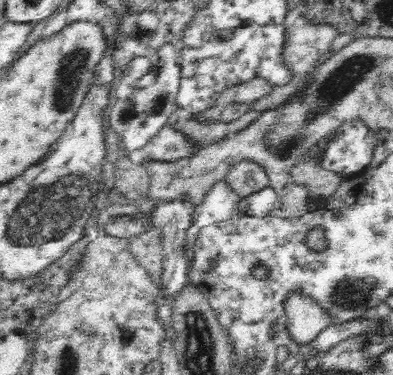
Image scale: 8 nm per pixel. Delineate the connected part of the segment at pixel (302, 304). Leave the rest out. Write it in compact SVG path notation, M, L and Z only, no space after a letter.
M297 294L285 302L290 334L302 343L309 343L317 333L329 325L329 318L323 308L313 304L309 298Z

